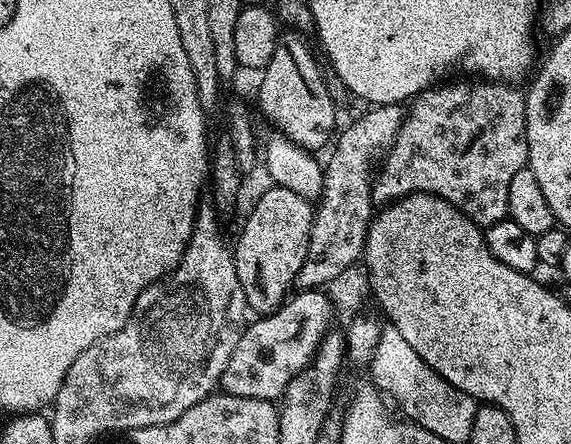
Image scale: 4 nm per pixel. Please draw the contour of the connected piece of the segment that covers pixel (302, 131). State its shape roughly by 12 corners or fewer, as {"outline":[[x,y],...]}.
{"outline":[[297,31],[278,36],[257,105],[276,132],[318,151],[338,106]]}

